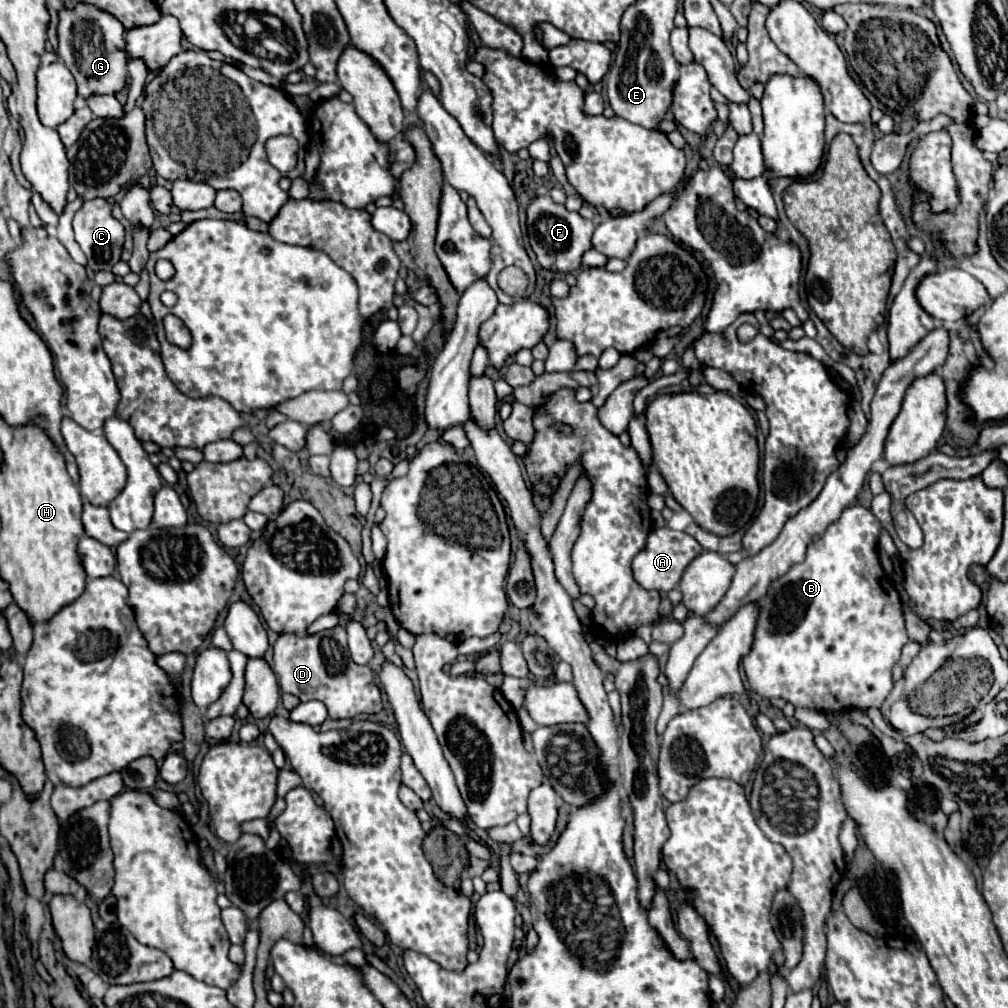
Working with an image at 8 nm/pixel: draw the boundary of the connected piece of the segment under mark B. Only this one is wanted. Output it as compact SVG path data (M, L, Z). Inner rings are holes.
M852 505L848 509L844 509L842 517L832 523L824 537L814 541L808 551L806 551L806 559L802 563L798 563L796 567L792 567L786 575L782 575L780 579L776 579L772 583L772 587L768 589L768 593L758 599L760 605L760 619L758 619L758 627L756 627L756 635L754 635L754 645L752 651L742 659L742 667L746 671L750 689L756 691L760 697L772 699L772 697L782 697L788 703L796 705L796 707L808 707L808 709L816 709L816 711L848 711L848 709L862 709L862 707L880 707L886 699L886 695L892 689L892 667L900 657L900 649L902 645L908 643L908 635L904 629L904 617L902 617L902 607L900 607L900 597L894 589L894 585L886 579L880 561L878 561L878 535L880 535L880 521L872 515L870 509L864 509L860 505Z

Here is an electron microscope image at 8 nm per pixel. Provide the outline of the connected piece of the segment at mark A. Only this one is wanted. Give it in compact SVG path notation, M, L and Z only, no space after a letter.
M656 527L650 531L646 547L634 557L632 561L632 571L634 579L644 587L644 589L656 589L656 591L670 591L678 585L686 565L702 551L700 543L686 535L684 531L674 531L670 527Z

